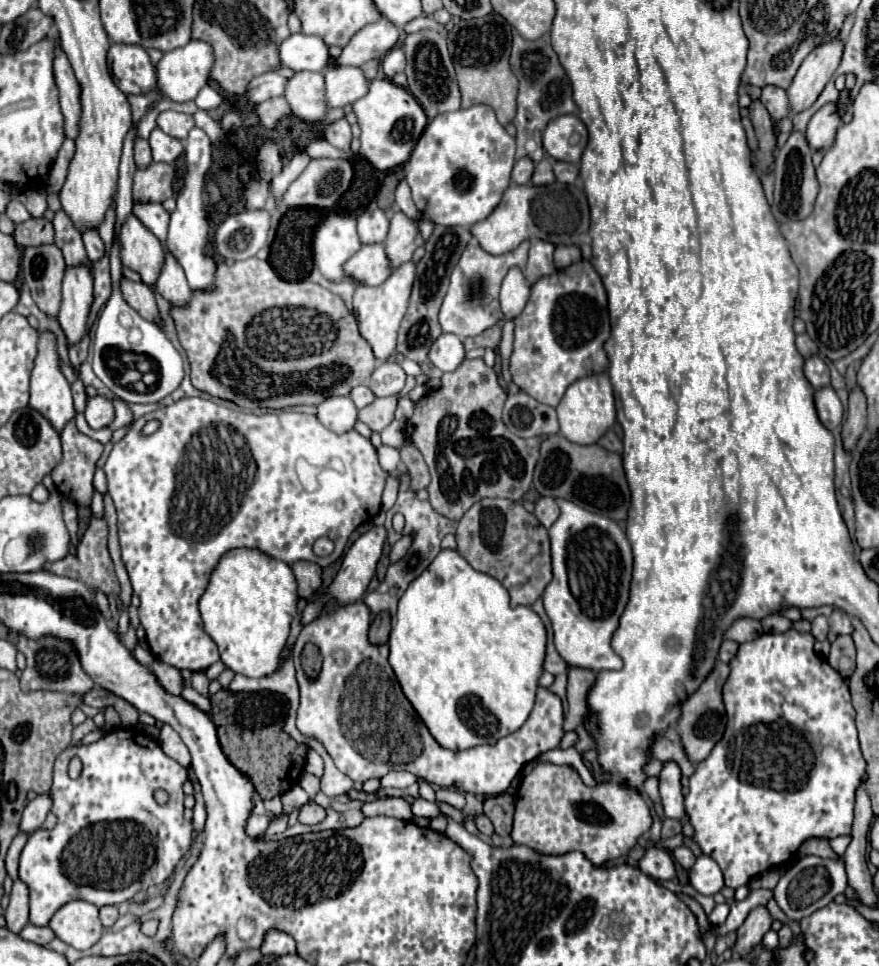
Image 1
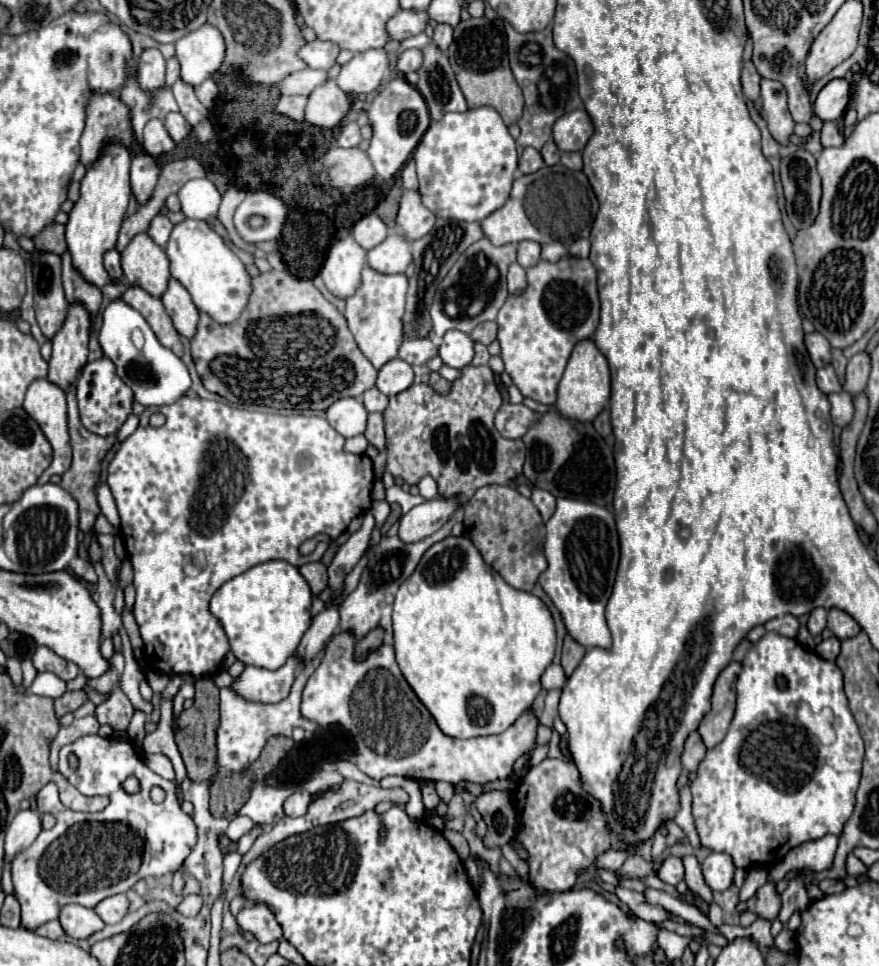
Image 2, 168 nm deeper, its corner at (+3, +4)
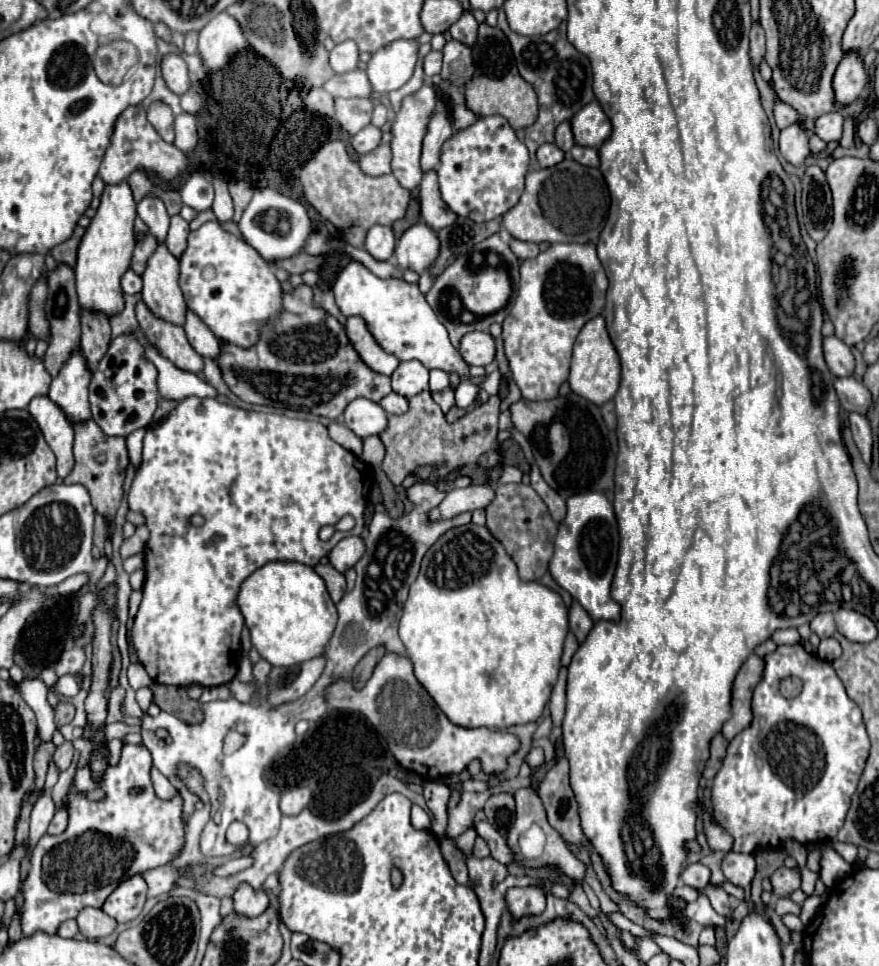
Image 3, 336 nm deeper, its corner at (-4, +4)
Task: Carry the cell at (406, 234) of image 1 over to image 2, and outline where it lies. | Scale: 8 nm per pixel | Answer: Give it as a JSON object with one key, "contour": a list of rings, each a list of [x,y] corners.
{"contour":[[[404,190],[400,200],[400,210],[396,216],[398,228],[404,232],[404,236],[414,242],[428,234],[436,222],[436,216],[422,206],[422,198],[418,190]]]}

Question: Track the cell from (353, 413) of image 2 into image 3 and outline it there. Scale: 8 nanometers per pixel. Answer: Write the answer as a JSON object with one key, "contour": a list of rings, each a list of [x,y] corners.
{"contour":[[[355,398],[345,408],[341,420],[357,436],[367,438],[367,436],[373,436],[373,434],[381,434],[381,430],[385,430],[387,412],[377,402],[371,402],[367,398]]]}

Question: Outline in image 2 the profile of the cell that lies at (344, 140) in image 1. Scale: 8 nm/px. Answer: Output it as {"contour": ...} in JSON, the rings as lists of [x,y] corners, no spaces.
{"contour":[[[350,122],[344,126],[340,138],[338,138],[338,146],[342,148],[352,148],[352,146],[358,146],[362,142],[362,136],[360,136],[360,126],[356,122]]]}

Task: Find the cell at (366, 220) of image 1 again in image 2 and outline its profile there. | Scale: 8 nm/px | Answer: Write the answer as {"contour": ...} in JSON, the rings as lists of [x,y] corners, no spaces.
{"contour":[[[368,214],[354,224],[352,236],[364,250],[372,250],[374,246],[384,242],[384,238],[388,236],[388,228],[376,214]]]}

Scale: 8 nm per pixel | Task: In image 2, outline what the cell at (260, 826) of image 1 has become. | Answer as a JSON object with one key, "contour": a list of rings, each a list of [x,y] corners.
{"contour":[[[236,816],[230,824],[228,824],[228,828],[226,828],[226,836],[232,840],[232,842],[238,842],[244,834],[248,834],[250,830],[252,830],[252,820],[250,818],[246,818],[246,816]]]}

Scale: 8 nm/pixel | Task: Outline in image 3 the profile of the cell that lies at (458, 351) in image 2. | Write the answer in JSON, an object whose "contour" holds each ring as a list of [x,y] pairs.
{"contour":[[[469,332],[459,342],[459,354],[469,366],[487,366],[495,358],[495,340],[489,332]]]}

